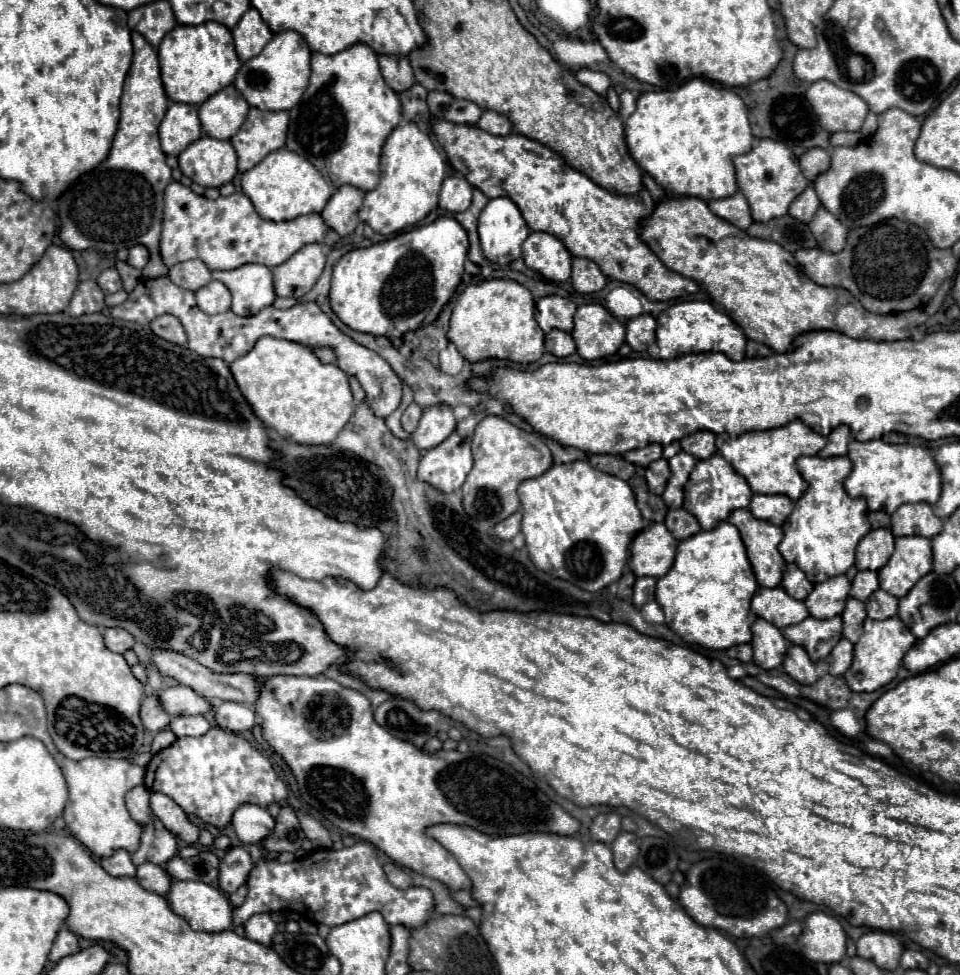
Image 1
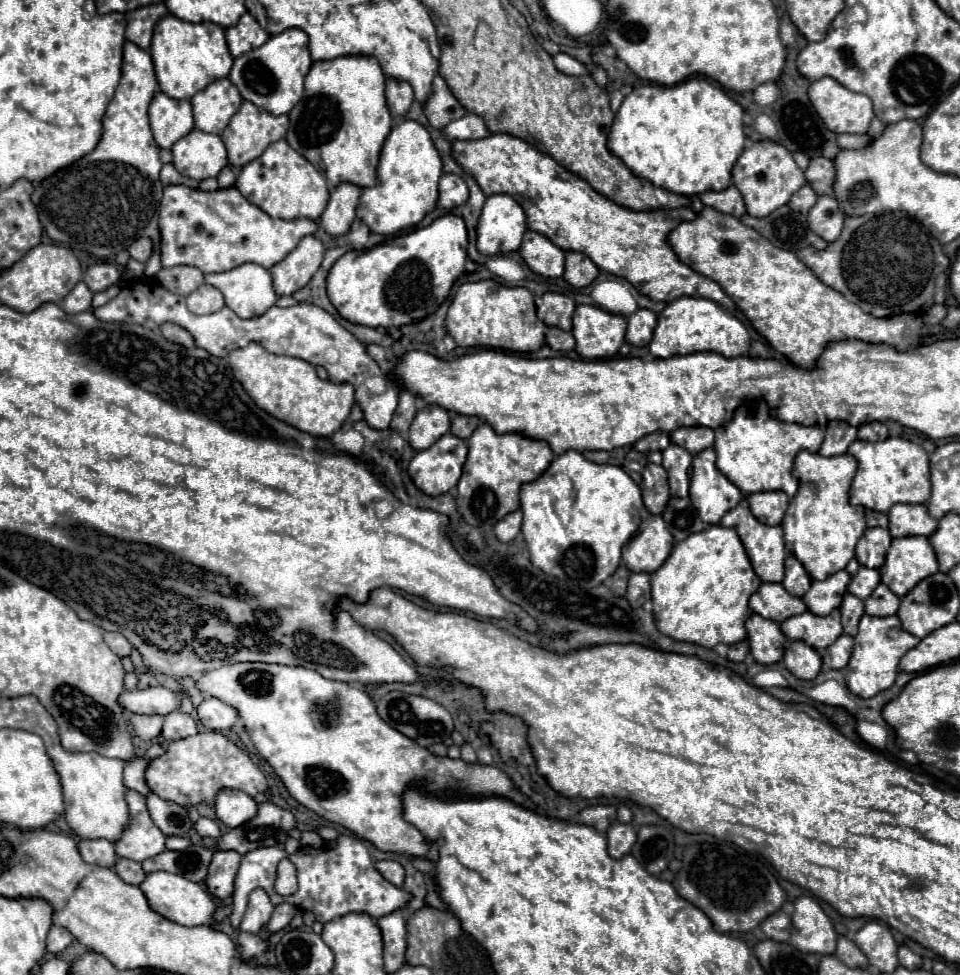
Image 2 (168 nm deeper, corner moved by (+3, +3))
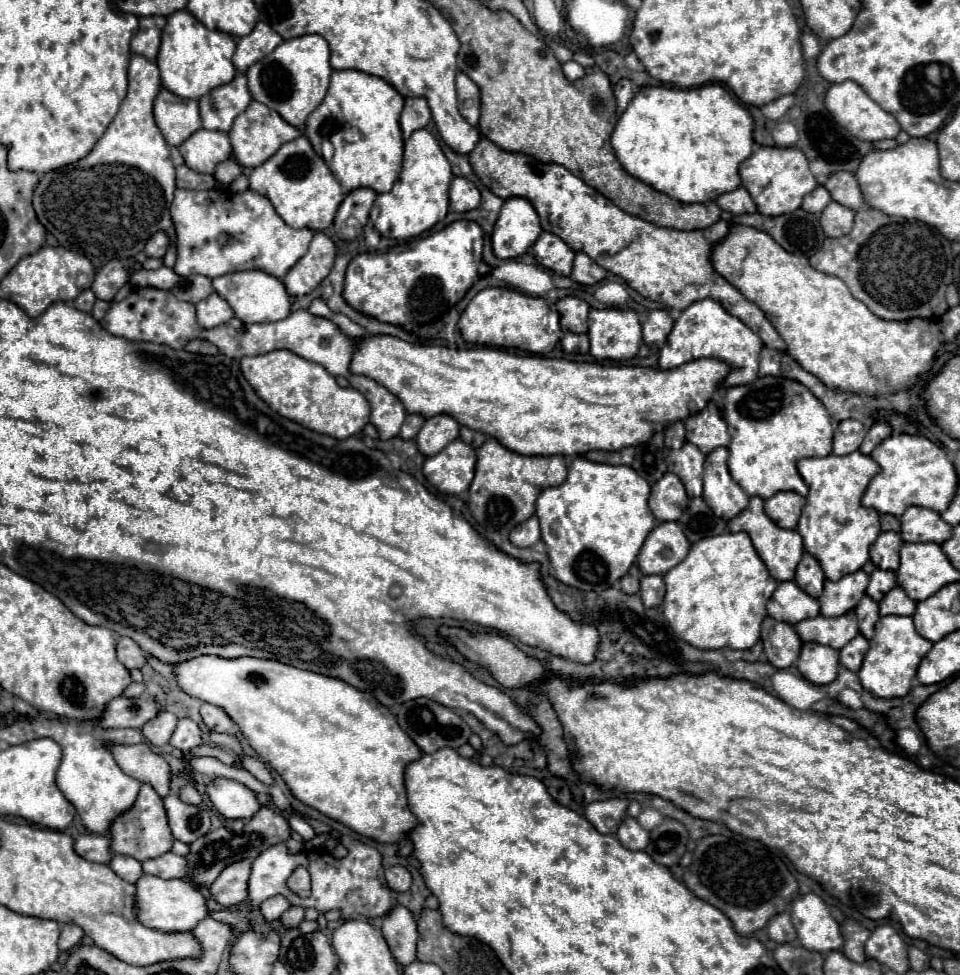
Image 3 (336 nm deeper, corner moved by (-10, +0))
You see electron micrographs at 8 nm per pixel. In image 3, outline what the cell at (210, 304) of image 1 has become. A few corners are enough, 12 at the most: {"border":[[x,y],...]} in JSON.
{"border":[[211,294],[197,304],[203,328],[215,328],[233,318],[229,304]]}

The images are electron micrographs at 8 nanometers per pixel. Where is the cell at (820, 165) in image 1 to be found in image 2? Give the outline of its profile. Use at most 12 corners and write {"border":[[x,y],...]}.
{"border":[[810,159],[806,181],[818,195],[832,195],[834,163]]}

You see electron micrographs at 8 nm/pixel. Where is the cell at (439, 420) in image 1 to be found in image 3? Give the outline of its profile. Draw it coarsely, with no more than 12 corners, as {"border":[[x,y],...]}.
{"border":[[445,414],[427,418],[417,434],[423,456],[435,456],[459,436]]}

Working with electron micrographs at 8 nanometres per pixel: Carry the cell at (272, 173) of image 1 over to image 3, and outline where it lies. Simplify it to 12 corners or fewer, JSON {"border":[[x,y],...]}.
{"border":[[305,136],[255,166],[249,188],[293,228],[321,232],[345,194]]}

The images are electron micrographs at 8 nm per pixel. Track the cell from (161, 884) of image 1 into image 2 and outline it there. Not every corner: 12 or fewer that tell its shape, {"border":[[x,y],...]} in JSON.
{"border":[[118,859],[116,873],[130,885],[140,885],[146,873],[138,861]]}

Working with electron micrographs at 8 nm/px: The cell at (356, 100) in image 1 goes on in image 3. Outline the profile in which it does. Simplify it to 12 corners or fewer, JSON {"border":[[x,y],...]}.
{"border":[[335,70],[307,118],[345,194],[391,190],[403,162],[403,96]]}

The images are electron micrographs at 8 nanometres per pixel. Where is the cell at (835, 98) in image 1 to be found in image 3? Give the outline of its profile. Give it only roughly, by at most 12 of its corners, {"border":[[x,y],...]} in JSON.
{"border":[[857,82],[827,90],[825,106],[859,140],[895,138],[899,122]]}

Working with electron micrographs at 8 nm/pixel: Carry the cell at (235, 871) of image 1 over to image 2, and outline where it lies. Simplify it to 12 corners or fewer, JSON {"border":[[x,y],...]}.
{"border":[[214,853],[206,887],[214,897],[232,895],[242,855]]}

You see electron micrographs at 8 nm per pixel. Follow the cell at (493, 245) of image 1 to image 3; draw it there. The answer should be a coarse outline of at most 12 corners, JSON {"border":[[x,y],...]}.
{"border":[[507,198],[495,222],[497,258],[523,256],[541,232],[525,198]]}

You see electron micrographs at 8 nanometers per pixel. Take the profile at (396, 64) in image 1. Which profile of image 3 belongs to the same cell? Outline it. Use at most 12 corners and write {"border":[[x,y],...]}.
{"border":[[407,98],[401,130],[407,140],[431,122],[423,98]]}

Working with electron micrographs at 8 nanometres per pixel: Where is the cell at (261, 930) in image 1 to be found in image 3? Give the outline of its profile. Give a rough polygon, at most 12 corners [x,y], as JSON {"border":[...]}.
{"border":[[271,896],[259,908],[267,922],[275,922],[289,908],[285,896]]}

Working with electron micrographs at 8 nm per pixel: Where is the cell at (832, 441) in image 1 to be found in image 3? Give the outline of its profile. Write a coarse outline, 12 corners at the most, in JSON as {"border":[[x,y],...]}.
{"border":[[843,420],[835,432],[837,456],[855,452],[865,438],[865,426]]}

